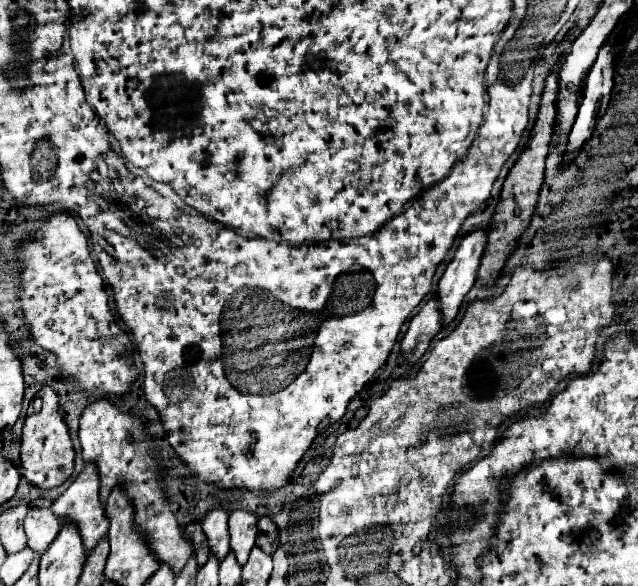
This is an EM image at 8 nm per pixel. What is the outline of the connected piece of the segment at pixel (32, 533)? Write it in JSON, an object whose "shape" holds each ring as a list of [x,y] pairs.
{"shape":[[[31,508],[25,518],[25,534],[27,534],[27,546],[35,552],[45,552],[53,538],[57,538],[57,532],[61,530],[59,518],[51,512],[51,508]]]}

